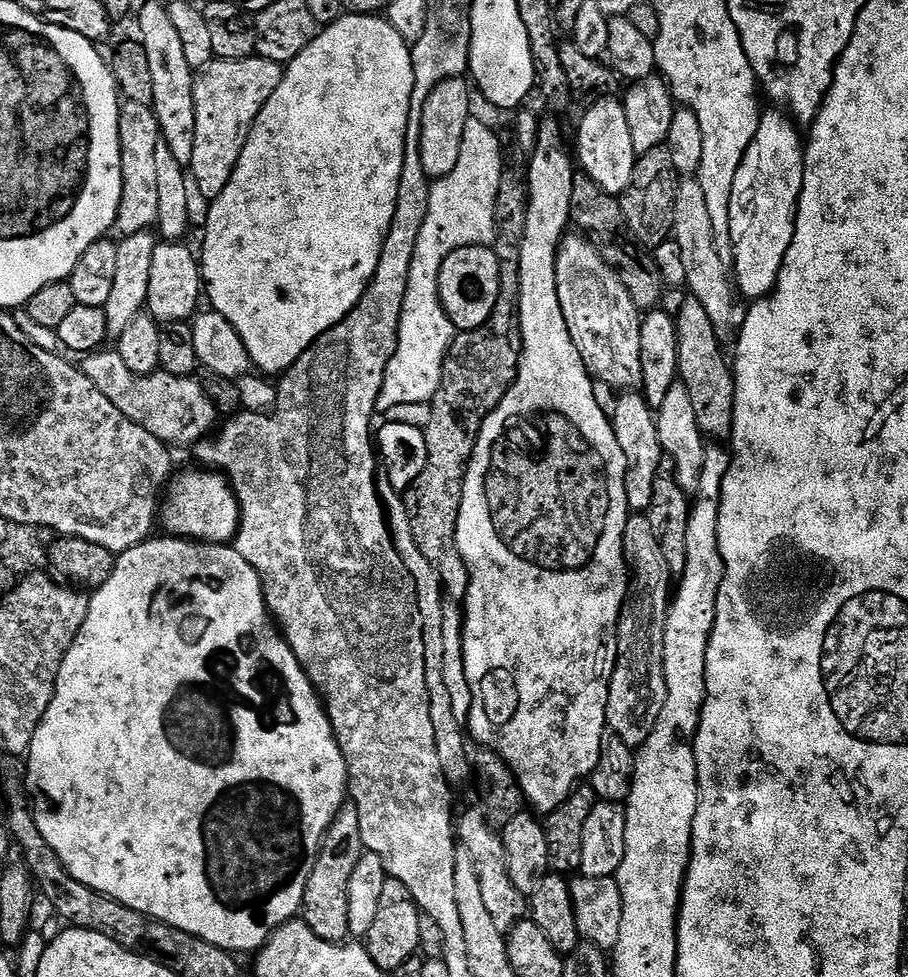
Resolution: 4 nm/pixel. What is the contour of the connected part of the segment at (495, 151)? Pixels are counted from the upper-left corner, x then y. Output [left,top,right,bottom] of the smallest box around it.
[376,118,506,414]

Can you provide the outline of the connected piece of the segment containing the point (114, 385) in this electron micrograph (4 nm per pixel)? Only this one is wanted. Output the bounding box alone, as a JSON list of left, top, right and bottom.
[78,350,217,446]

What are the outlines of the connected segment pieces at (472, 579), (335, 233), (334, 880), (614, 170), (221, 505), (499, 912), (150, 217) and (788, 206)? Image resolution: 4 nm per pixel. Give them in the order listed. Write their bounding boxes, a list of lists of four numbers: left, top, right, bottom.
[[454,118,630,814],[202,14,414,374],[302,802,365,944],[576,97,638,196],[158,466,240,544],[458,811,530,933],[115,100,161,237],[730,111,804,302]]

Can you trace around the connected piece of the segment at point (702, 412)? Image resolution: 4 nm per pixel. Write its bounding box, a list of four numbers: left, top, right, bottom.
[674,295,735,439]

